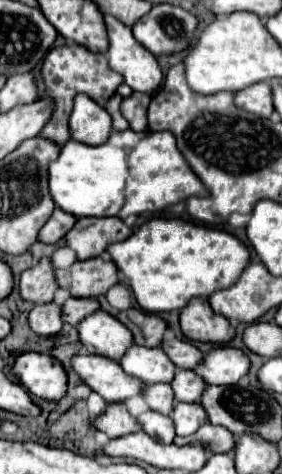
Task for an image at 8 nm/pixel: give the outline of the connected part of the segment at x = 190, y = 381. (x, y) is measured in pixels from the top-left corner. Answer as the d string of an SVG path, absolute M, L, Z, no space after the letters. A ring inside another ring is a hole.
M176 370L170 386L174 390L176 400L198 402L202 390L206 388L206 382L202 382L202 378L198 378L198 374L194 374L194 370Z

